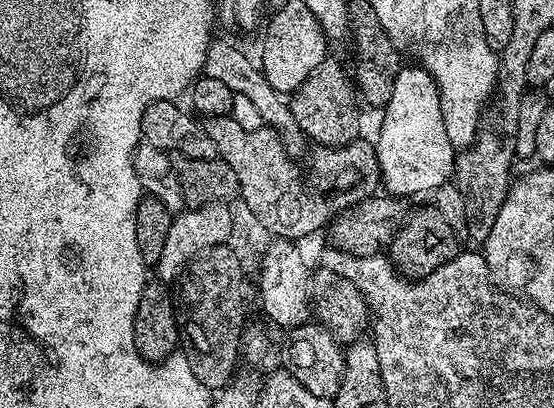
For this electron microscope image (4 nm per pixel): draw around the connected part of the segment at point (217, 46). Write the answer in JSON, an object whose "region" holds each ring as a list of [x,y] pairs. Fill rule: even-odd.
{"region":[[[213,39],[208,44],[203,76],[210,79],[218,79],[221,83],[226,83],[226,87],[230,87],[232,93],[246,95],[246,99],[252,100],[254,107],[261,112],[265,126],[275,129],[279,133],[289,154],[297,155],[296,153],[301,151],[303,145],[306,145],[306,138],[301,133],[298,123],[294,119],[292,106],[286,100],[285,94],[274,91],[274,87],[270,87],[270,83],[264,77],[264,70],[260,68],[253,58],[251,61],[238,46],[231,45],[228,41]]]}

